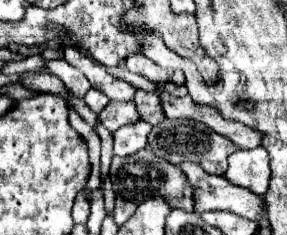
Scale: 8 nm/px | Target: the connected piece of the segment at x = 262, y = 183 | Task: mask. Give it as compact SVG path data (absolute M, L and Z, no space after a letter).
M258 146L254 150L236 150L228 158L228 170L224 178L236 186L248 188L264 198L270 182L270 158L268 152Z

